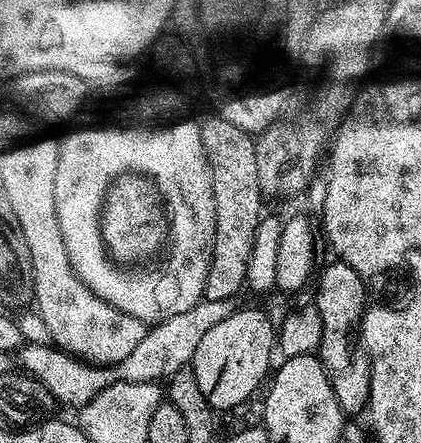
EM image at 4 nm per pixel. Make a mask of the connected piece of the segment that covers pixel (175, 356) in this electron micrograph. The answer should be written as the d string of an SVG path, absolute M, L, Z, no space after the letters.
M239 296L222 298L217 301L203 298L191 306L186 313L178 313L168 319L164 319L160 323L153 324L149 328L146 337L142 339L141 344L130 353L129 357L118 362L103 365L98 363L90 364L54 345L34 346L27 344L22 353L22 356L24 355L26 359L25 370L34 378L40 380L58 403L61 402L64 405L73 407L73 409L79 409L87 405L102 389L109 388L110 385L116 383L153 383L171 378L178 369L191 364L192 357L195 350L198 349L199 342L202 341L203 334L211 326L216 325L218 321L225 320L227 317L230 317L230 314L238 311L242 305L242 302L240 302L241 298Z

